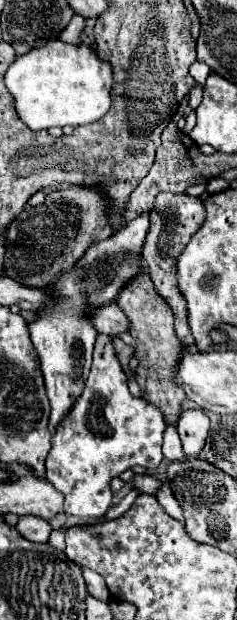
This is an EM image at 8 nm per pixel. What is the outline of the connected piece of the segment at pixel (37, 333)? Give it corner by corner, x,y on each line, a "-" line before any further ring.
142,212
140,216
136,216
136,220
128,222
128,226
124,226
116,236
90,246
84,258
54,284
52,294
58,298
58,302
50,302
46,308
38,310
40,318
30,324
30,336
40,358
40,370
50,400
50,434
56,432
60,420
72,410
72,404
76,402
76,396
80,396
80,392
84,390
90,372
96,328
88,322
86,310
114,302
114,298
120,294
120,288
124,288
124,284
140,272
142,244
146,232
148,212

